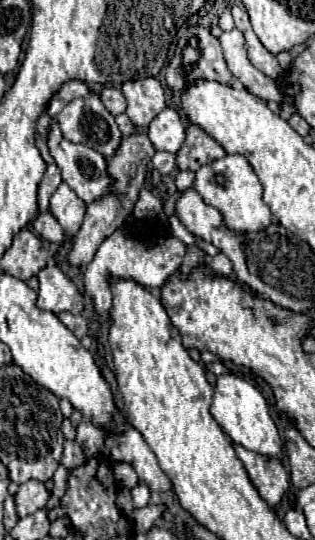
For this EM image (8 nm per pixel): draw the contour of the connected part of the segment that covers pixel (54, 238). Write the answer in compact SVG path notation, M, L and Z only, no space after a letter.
M38 214L32 222L32 228L40 238L44 238L48 242L60 244L64 240L64 232L52 214Z

